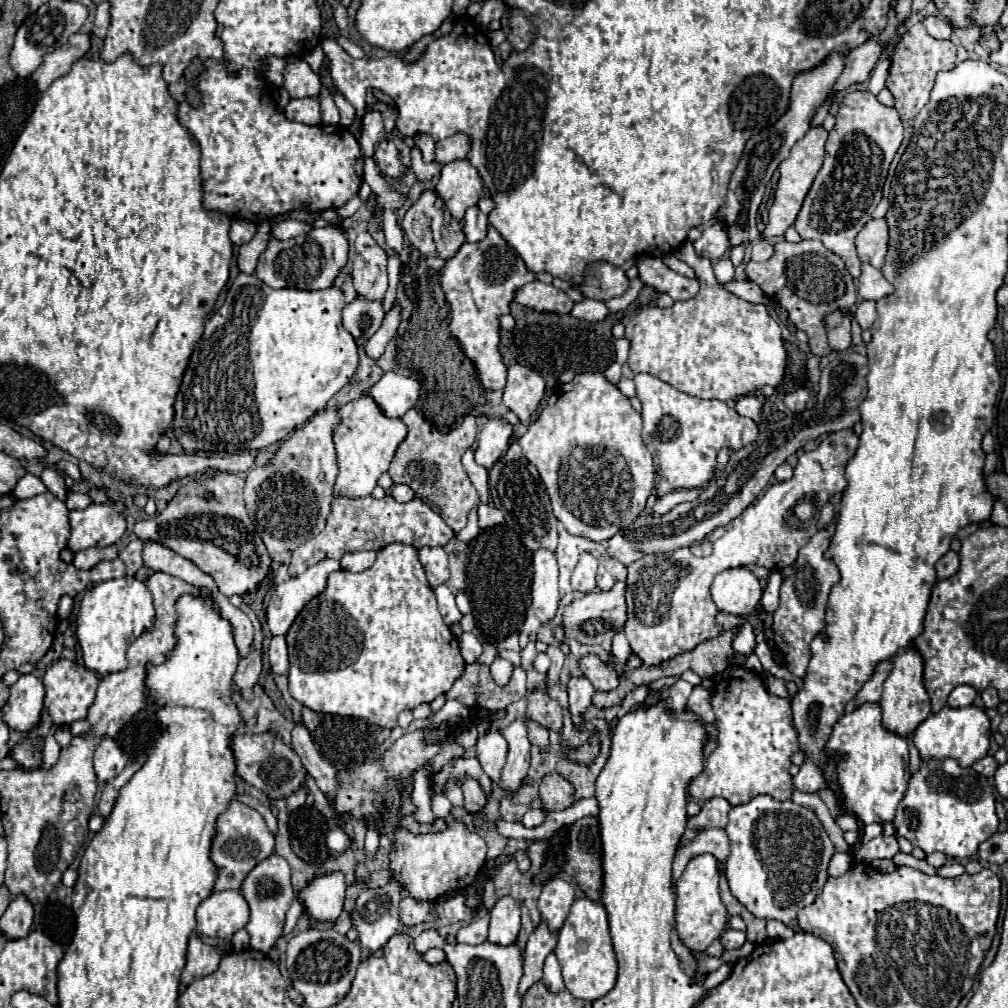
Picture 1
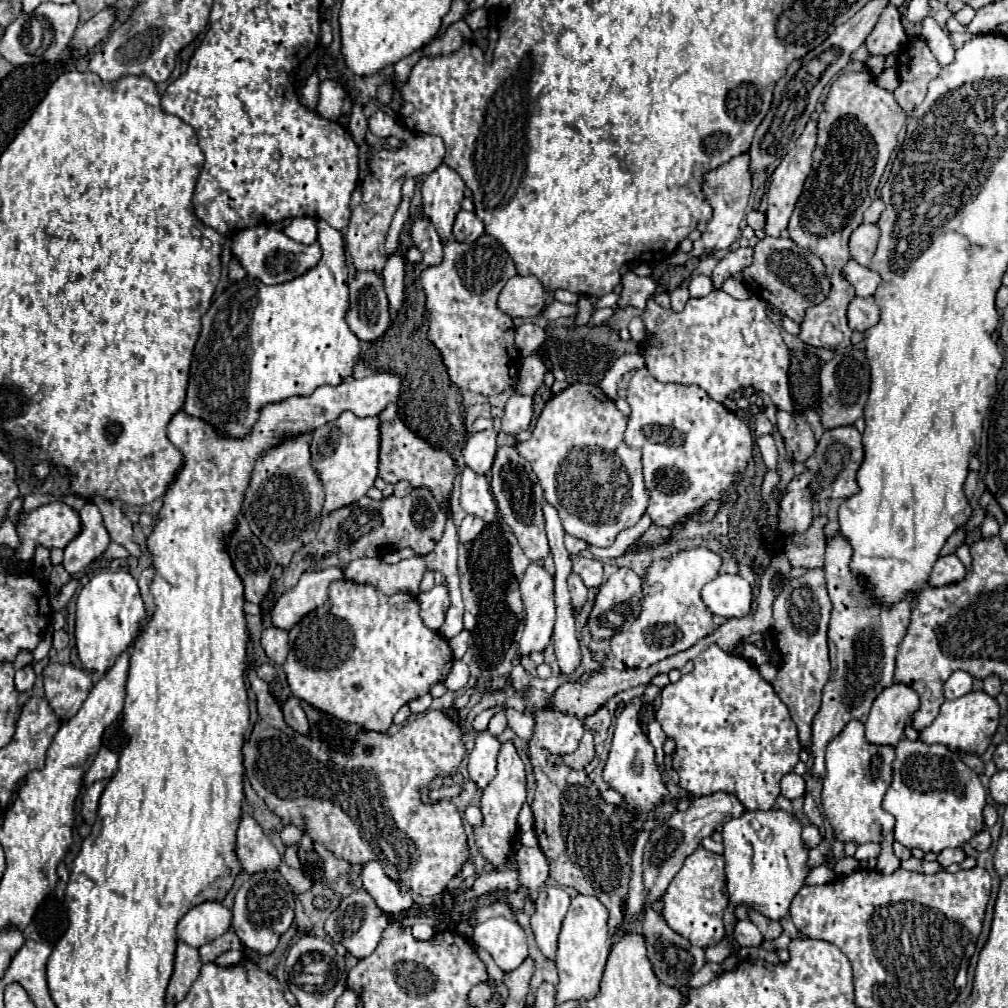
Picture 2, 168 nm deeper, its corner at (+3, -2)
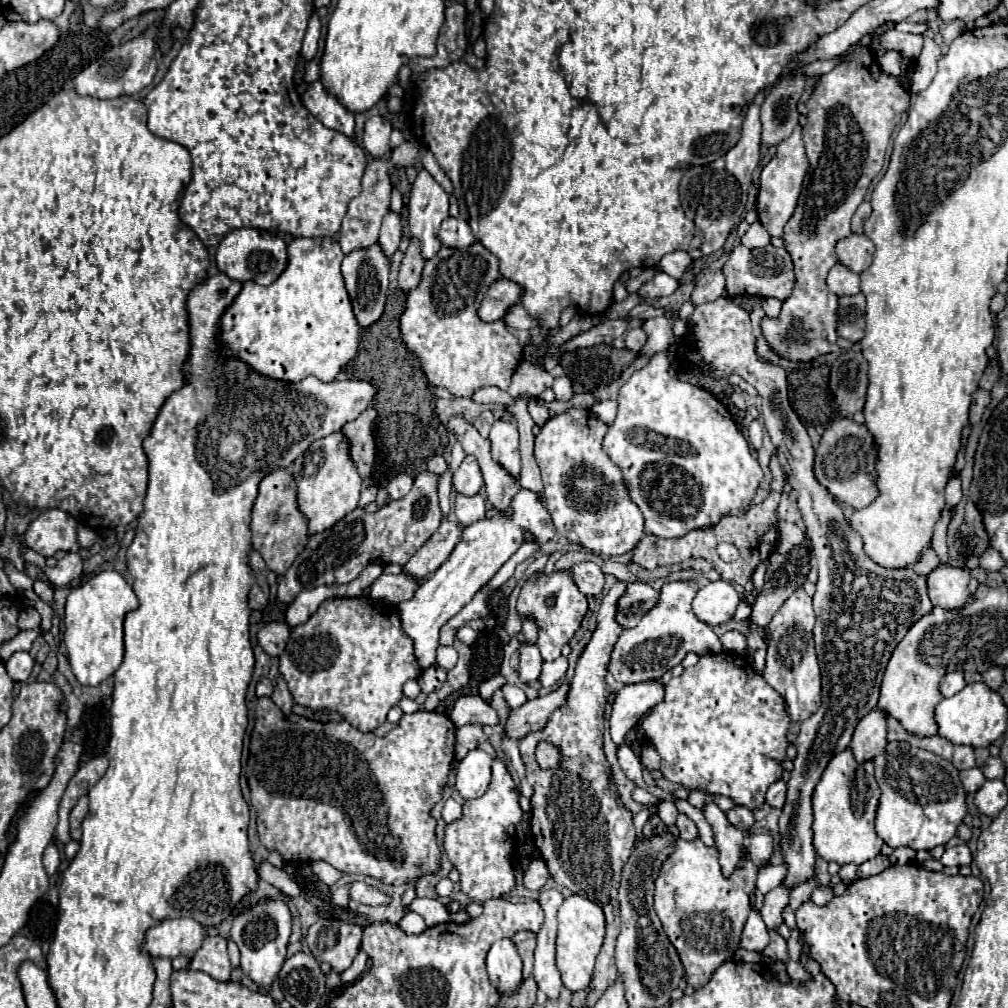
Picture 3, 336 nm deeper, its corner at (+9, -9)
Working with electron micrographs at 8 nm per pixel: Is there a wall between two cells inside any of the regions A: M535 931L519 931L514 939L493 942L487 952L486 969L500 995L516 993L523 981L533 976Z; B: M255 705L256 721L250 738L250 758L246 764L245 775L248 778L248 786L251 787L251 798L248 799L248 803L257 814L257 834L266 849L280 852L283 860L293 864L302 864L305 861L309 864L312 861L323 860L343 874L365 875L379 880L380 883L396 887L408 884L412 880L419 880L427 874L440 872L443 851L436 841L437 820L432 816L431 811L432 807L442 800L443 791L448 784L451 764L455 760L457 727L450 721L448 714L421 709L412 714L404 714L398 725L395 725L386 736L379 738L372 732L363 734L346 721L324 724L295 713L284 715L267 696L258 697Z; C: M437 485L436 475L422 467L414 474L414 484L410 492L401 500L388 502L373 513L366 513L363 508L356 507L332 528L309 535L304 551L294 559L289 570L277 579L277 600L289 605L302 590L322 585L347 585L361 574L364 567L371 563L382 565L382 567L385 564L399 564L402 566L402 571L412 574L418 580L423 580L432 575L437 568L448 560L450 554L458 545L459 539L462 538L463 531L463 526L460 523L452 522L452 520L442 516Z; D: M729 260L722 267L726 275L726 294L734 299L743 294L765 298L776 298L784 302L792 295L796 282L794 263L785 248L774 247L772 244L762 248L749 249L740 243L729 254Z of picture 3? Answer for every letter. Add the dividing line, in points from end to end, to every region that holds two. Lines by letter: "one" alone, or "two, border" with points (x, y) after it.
A: two, border (514, 939), (514, 945), (522, 960), (521, 975), (523, 980)
B: one
C: two, border (443, 517), (429, 538), (402, 566)
D: one

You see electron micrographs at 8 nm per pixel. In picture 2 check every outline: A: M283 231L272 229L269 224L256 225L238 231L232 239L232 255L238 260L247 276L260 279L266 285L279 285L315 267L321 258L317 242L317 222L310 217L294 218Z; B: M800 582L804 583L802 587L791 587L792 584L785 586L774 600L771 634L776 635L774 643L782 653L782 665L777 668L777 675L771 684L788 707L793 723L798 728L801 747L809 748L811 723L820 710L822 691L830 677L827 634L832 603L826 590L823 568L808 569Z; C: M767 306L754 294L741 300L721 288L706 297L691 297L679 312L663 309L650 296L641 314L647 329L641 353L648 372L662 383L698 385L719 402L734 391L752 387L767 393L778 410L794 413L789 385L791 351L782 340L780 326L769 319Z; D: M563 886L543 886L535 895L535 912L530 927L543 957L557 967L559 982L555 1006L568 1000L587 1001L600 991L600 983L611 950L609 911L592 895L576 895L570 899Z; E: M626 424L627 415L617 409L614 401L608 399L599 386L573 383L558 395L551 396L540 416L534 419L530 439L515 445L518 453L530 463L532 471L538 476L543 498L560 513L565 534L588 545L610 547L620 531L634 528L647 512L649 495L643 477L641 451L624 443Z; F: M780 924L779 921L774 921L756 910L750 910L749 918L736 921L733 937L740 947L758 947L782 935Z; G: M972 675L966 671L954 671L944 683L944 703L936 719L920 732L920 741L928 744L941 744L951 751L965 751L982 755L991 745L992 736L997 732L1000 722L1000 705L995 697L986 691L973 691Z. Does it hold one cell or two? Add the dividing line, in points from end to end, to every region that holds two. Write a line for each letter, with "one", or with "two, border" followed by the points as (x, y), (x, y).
A: two, border (282, 232), (303, 244), (316, 242)
B: one
C: one
D: two, border (571, 899), (558, 933), (554, 962)
E: one
F: two, border (749, 918), (758, 930), (766, 941)
G: two, border (972, 690), (956, 698), (945, 700)

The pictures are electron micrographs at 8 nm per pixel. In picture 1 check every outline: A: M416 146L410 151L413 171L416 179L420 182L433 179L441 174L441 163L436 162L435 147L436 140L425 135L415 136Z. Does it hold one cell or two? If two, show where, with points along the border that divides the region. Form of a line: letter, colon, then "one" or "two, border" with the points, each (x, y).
A: two, border (415, 146), (427, 162), (434, 161)

